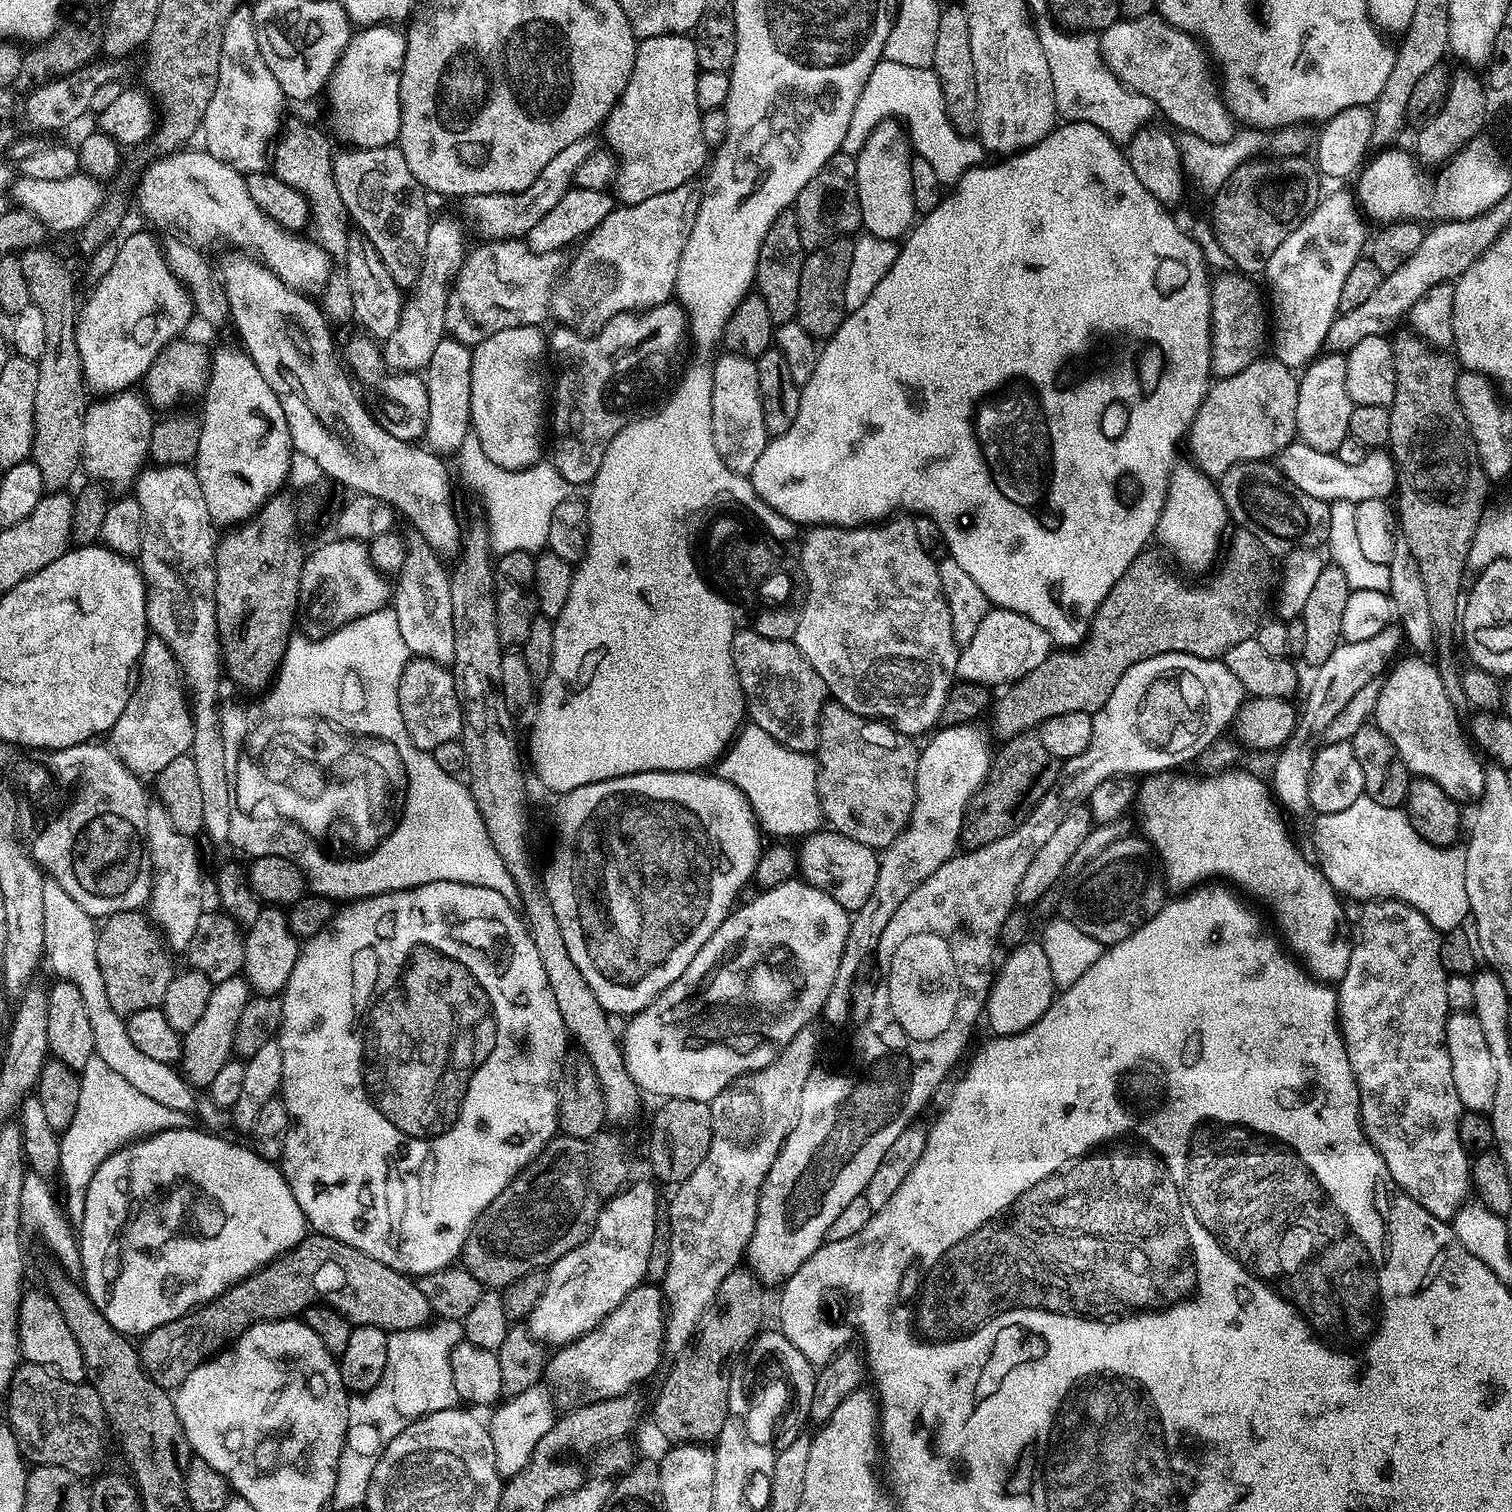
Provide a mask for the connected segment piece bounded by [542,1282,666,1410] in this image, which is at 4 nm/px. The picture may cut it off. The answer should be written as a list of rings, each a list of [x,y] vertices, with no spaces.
[[[645,1282],[630,1290],[596,1328],[557,1347],[556,1353],[547,1357],[542,1384],[553,1405],[560,1410],[581,1408],[631,1393],[635,1384],[650,1379],[664,1352],[665,1319],[666,1301],[655,1283]]]

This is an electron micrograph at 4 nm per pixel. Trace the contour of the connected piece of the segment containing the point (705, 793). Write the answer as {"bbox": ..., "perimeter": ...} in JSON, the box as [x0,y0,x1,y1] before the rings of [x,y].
{"bbox":[542,770,762,1018],"perimeter":[[[704,770],[639,772],[633,776],[619,776],[613,780],[578,786],[578,790],[570,790],[557,799],[560,801],[556,804],[556,845],[552,848],[552,861],[548,869],[545,867],[542,872],[546,894],[550,894],[554,918],[558,918],[558,926],[562,926],[562,938],[566,941],[566,950],[570,950],[574,966],[582,970],[582,978],[586,978],[590,990],[594,990],[594,998],[598,998],[604,1011],[609,1014],[617,1012],[623,1018],[631,1017],[643,1010],[655,996],[662,994],[670,982],[682,978],[686,966],[694,962],[694,954],[706,946],[710,934],[714,934],[714,930],[718,930],[729,912],[733,911],[737,903],[736,895],[743,890],[744,883],[748,884],[753,879],[755,866],[762,853],[762,832],[753,807],[744,793],[728,780],[719,774],[708,774]]]}

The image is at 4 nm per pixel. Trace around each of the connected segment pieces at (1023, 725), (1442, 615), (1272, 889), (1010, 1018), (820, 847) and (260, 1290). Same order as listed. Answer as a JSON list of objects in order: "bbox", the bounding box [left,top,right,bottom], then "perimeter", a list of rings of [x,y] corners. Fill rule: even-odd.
[{"bbox":[990,527,1274,741],"perimeter":[[[1242,527],[1235,529],[1236,537],[1232,540],[1232,549],[1228,557],[1219,565],[1220,577],[1213,582],[1212,588],[1187,588],[1179,580],[1164,569],[1164,564],[1151,550],[1140,553],[1130,566],[1126,566],[1126,574],[1114,582],[1110,594],[1096,611],[1096,616],[1088,626],[1088,634],[1075,650],[1053,650],[1048,653],[1042,666],[1030,670],[1021,680],[1015,681],[1003,689],[1001,696],[995,697],[990,708],[992,716],[992,732],[997,741],[1013,740],[1015,736],[1031,733],[1039,729],[1045,720],[1058,714],[1078,714],[1097,712],[1114,694],[1114,686],[1118,686],[1118,678],[1130,670],[1138,662],[1146,658],[1161,656],[1167,652],[1190,654],[1194,658],[1219,660],[1230,650],[1230,646],[1238,646],[1238,642],[1253,639],[1256,631],[1265,619],[1264,607],[1268,604],[1268,591],[1274,588],[1274,568],[1272,572],[1273,553],[1258,537],[1250,534],[1250,530]]]},{"bbox":[1386,335,1490,714],"perimeter":[[[1407,335],[1391,341],[1396,385],[1394,398],[1388,408],[1390,438],[1386,445],[1392,462],[1396,465],[1398,495],[1395,497],[1394,504],[1398,509],[1398,532],[1406,547],[1409,548],[1410,554],[1414,556],[1422,576],[1422,583],[1426,588],[1431,625],[1436,635],[1434,663],[1440,669],[1442,686],[1446,686],[1446,698],[1450,698],[1450,706],[1457,714],[1464,714],[1464,711],[1469,711],[1470,705],[1466,698],[1466,690],[1462,690],[1461,669],[1456,668],[1456,660],[1452,657],[1452,634],[1456,634],[1458,630],[1458,617],[1462,611],[1460,583],[1463,582],[1464,572],[1466,573],[1468,568],[1468,555],[1470,546],[1474,542],[1474,534],[1489,503],[1490,481],[1480,465],[1474,438],[1468,429],[1468,417],[1456,401],[1457,361],[1451,355],[1429,347],[1418,336]]]},{"bbox":[1138,770,1354,986],"perimeter":[[[1236,770],[1204,774],[1208,776],[1152,774],[1145,779],[1148,780],[1145,784],[1139,785],[1138,808],[1140,804],[1140,820],[1144,823],[1145,832],[1143,835],[1158,857],[1167,891],[1172,894],[1187,894],[1207,885],[1211,876],[1221,876],[1222,879],[1229,880],[1224,881],[1229,885],[1237,884],[1232,886],[1239,889],[1245,897],[1253,896],[1258,903],[1268,907],[1268,912],[1280,931],[1279,939],[1312,980],[1328,986],[1339,985],[1346,974],[1346,966],[1350,966],[1354,943],[1353,937],[1348,937],[1348,916],[1340,905],[1341,897],[1332,889],[1319,867],[1296,849],[1296,844],[1280,817],[1281,805],[1274,799],[1269,785],[1265,781],[1264,785],[1258,777],[1251,776],[1248,772],[1232,771]]]},{"bbox":[984,942,1058,1036],"perimeter":[[[1025,942],[1007,953],[1004,965],[999,965],[992,987],[988,989],[988,1000],[984,1004],[986,1020],[996,1036],[1013,1036],[1025,1032],[1051,1006],[1058,989],[1050,974],[1050,961],[1046,959],[1043,943]]]},{"bbox":[798,830,880,910],"perimeter":[[[819,830],[805,835],[799,844],[798,872],[805,884],[830,894],[838,906],[849,910],[861,908],[866,898],[870,898],[870,890],[874,890],[880,865],[873,849],[831,830]]]},{"bbox":[138,1234,433,1390],"perimeter":[[[308,1234],[296,1247],[279,1256],[277,1260],[271,1260],[253,1276],[239,1280],[215,1300],[201,1304],[182,1318],[166,1322],[146,1333],[138,1344],[140,1365],[155,1384],[175,1390],[182,1382],[186,1382],[190,1370],[194,1370],[206,1360],[211,1360],[229,1342],[235,1342],[251,1324],[261,1324],[267,1320],[290,1320],[321,1302],[341,1312],[353,1326],[378,1326],[389,1334],[425,1325],[433,1315],[428,1299],[422,1294],[419,1283],[413,1277],[378,1262],[378,1258],[370,1258],[370,1254],[362,1254],[362,1250],[354,1250],[354,1246],[346,1246],[346,1242],[338,1242],[329,1236]]]}]

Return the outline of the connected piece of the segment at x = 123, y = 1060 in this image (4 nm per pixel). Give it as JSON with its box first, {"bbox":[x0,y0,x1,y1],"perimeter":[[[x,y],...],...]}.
{"bbox":[42,879,198,1113],"perimeter":[[[45,879],[42,886],[42,902],[44,904],[44,955],[46,964],[52,967],[53,977],[78,986],[86,1006],[90,1027],[94,1034],[94,1050],[96,1056],[114,1070],[114,1074],[126,1078],[134,1090],[146,1094],[153,1102],[161,1106],[170,1106],[172,1110],[191,1113],[197,1107],[198,1092],[173,1065],[158,1062],[147,1054],[142,1054],[134,1042],[130,1042],[128,1025],[125,1017],[116,1013],[110,1006],[110,998],[106,994],[106,982],[102,979],[102,970],[98,970],[98,946],[96,934],[97,921],[62,886],[57,880]]]}

